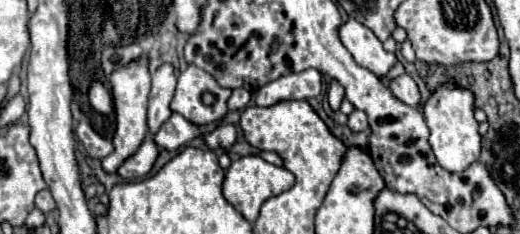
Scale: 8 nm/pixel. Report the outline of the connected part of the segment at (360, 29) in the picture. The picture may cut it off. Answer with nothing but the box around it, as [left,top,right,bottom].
[340,19,398,77]

